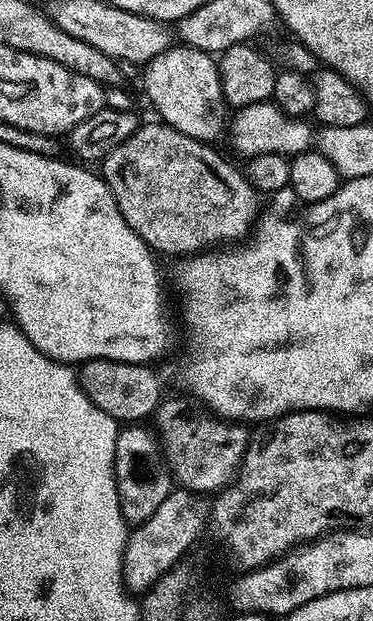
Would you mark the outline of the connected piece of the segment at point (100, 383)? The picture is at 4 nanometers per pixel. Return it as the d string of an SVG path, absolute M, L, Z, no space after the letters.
M86 360L79 365L78 379L80 389L98 406L98 410L106 410L110 418L117 422L144 422L155 413L165 395L160 385L160 376L155 367L146 364L131 364L117 360Z

